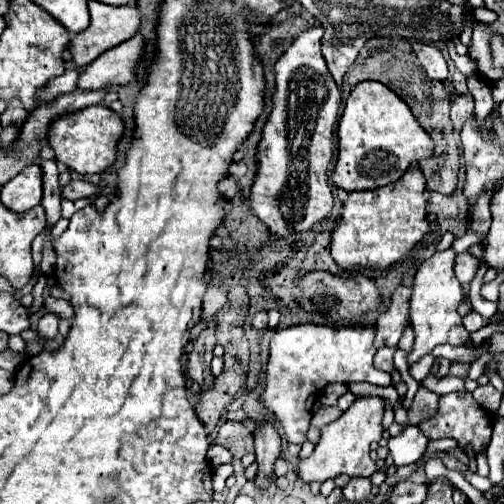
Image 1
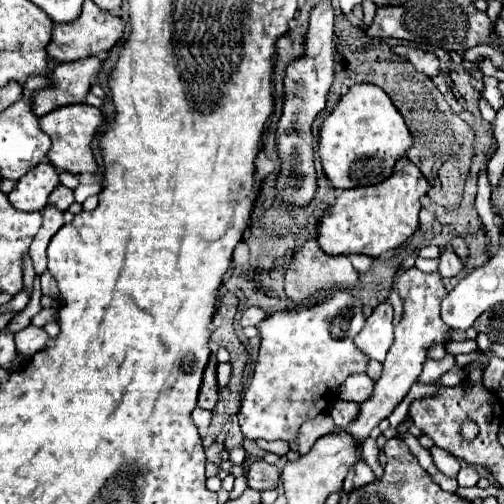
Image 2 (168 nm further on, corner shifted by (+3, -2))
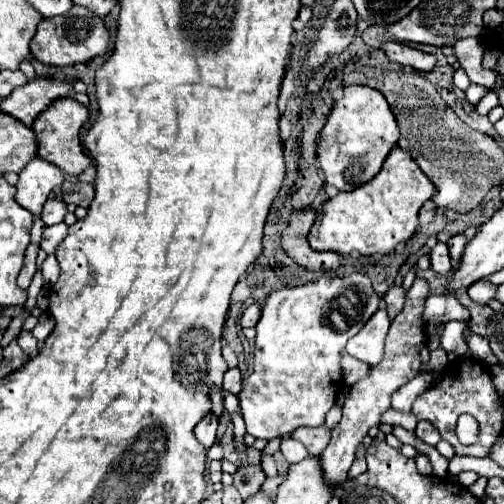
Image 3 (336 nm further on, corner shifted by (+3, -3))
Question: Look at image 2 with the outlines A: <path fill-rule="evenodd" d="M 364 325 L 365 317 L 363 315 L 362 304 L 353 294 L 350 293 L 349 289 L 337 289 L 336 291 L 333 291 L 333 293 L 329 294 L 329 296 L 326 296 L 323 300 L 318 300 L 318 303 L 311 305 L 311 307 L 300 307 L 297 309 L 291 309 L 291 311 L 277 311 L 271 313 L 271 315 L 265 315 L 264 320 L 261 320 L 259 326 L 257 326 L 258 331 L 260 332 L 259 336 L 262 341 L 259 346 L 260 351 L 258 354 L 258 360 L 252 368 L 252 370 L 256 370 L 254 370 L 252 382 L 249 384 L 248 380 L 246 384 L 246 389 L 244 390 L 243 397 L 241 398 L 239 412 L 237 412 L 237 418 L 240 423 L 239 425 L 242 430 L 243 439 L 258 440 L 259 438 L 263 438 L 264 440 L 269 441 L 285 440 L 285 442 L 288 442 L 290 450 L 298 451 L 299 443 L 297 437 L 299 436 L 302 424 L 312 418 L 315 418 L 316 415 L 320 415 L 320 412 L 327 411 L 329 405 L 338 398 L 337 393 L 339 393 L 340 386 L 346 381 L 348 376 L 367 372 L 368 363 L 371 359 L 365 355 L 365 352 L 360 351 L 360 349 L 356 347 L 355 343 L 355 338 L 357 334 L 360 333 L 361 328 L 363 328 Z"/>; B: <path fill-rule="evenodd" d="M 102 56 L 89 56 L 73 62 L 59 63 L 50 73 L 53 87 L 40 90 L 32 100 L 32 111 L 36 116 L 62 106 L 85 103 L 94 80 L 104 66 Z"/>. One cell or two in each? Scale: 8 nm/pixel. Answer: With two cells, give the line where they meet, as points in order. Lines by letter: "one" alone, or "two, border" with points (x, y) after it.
A: one
B: one

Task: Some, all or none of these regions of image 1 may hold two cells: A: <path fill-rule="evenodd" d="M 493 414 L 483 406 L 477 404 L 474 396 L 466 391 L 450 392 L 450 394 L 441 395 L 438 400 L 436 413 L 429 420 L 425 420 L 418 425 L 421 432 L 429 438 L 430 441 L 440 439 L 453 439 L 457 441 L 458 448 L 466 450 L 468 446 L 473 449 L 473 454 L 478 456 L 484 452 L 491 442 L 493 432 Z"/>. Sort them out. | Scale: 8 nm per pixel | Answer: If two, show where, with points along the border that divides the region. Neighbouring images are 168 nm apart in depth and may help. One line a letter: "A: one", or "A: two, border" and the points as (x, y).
A: one

